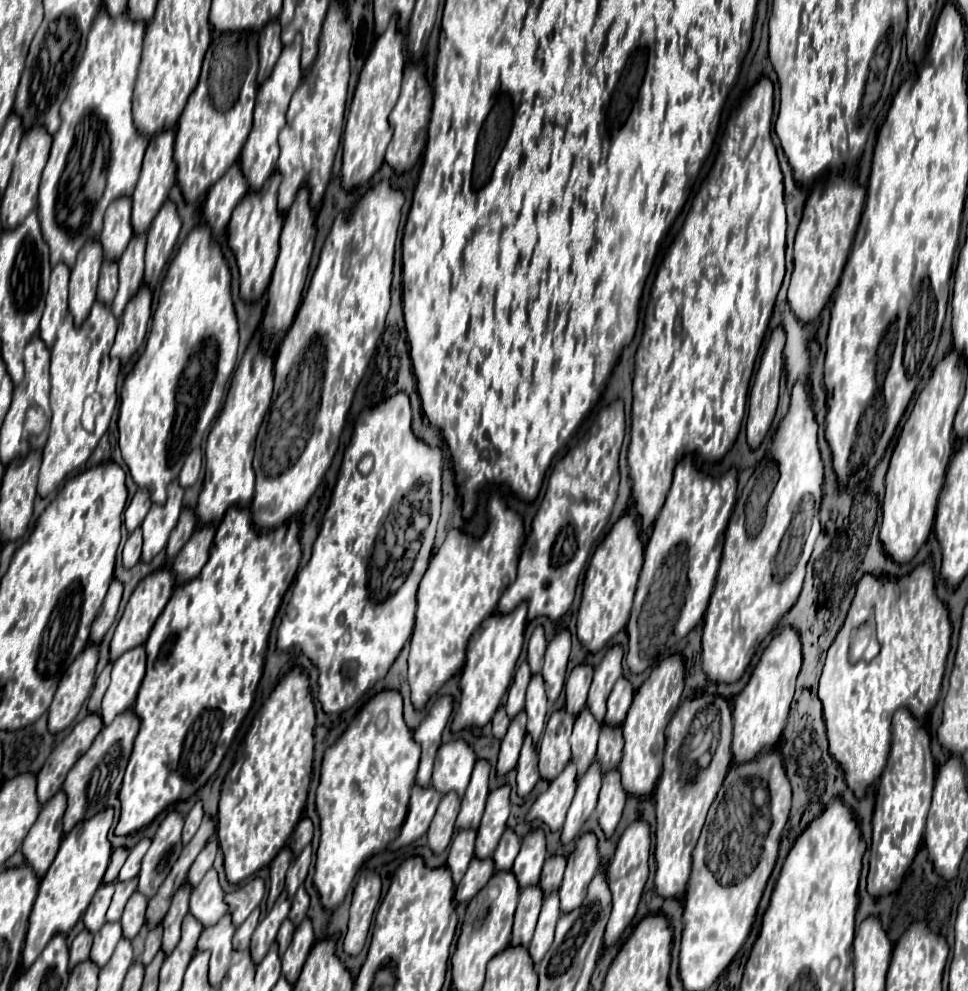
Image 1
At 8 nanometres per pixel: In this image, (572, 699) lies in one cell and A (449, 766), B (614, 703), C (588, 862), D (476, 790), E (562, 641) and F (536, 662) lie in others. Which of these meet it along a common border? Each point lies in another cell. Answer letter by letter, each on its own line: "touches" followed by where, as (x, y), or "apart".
A: apart
B: apart
C: apart
D: apart
E: touches (564, 684)
F: apart

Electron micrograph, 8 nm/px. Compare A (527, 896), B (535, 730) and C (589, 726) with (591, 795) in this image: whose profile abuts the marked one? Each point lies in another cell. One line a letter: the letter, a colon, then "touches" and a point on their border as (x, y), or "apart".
A: apart
B: apart
C: touches (586, 771)

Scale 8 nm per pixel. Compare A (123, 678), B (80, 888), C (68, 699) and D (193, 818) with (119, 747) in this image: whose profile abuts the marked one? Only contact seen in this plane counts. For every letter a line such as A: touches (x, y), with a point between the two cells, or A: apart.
A: touches (117, 716)
B: touches (86, 819)
C: apart
D: apart

